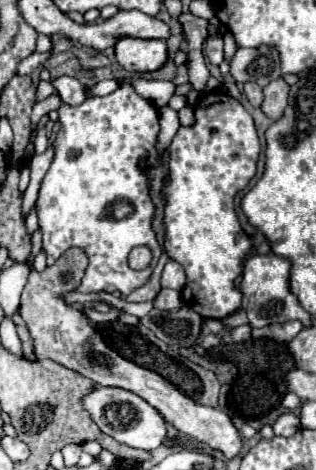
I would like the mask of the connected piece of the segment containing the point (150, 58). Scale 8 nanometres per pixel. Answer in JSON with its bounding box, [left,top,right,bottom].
[114,37,168,73]

